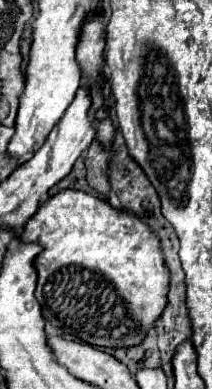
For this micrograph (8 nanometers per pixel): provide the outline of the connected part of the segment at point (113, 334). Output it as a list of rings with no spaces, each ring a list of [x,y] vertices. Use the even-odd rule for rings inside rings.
[[[61,190],[47,198],[27,220],[19,240],[25,244],[37,242],[43,246],[41,254],[33,262],[39,276],[35,298],[41,306],[43,318],[73,340],[101,348],[135,346],[143,342],[149,328],[161,316],[167,304],[169,270],[159,248],[159,238],[153,236],[153,230],[135,214],[117,210],[105,200],[99,200],[81,190]],[[71,284],[77,284],[81,296],[75,296]]]

